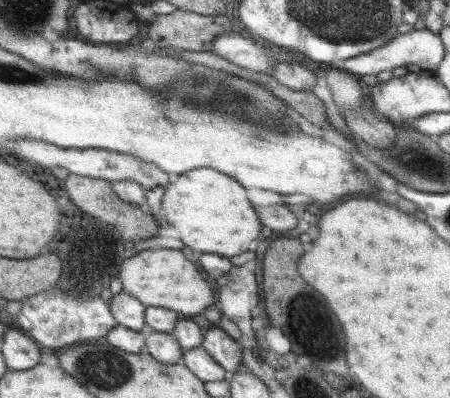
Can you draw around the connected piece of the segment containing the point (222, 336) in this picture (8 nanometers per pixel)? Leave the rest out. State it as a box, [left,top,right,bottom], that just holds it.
[201,325,243,374]

